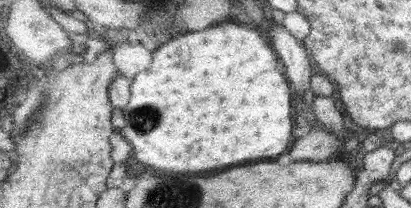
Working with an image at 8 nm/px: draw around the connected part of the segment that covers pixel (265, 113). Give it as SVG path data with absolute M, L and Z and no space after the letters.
M223 23L160 45L149 75L141 73L133 79L133 99L129 109L123 110L125 126L117 129L117 137L128 141L139 163L165 173L205 173L288 152L299 135L293 121L295 92L267 40L261 31L251 31L247 25Z

